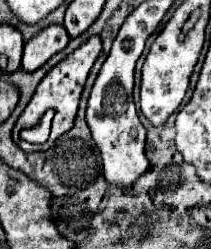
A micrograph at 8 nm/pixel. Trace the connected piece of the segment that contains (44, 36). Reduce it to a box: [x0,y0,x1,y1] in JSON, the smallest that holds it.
[23,25,69,71]

